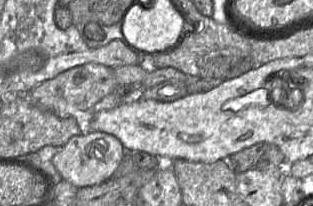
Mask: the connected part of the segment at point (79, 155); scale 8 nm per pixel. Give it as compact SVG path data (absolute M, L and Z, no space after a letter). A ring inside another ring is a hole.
M89 131L71 137L58 150L52 162L63 180L81 188L99 185L112 178L125 158L126 152L121 141L115 136L100 131Z

